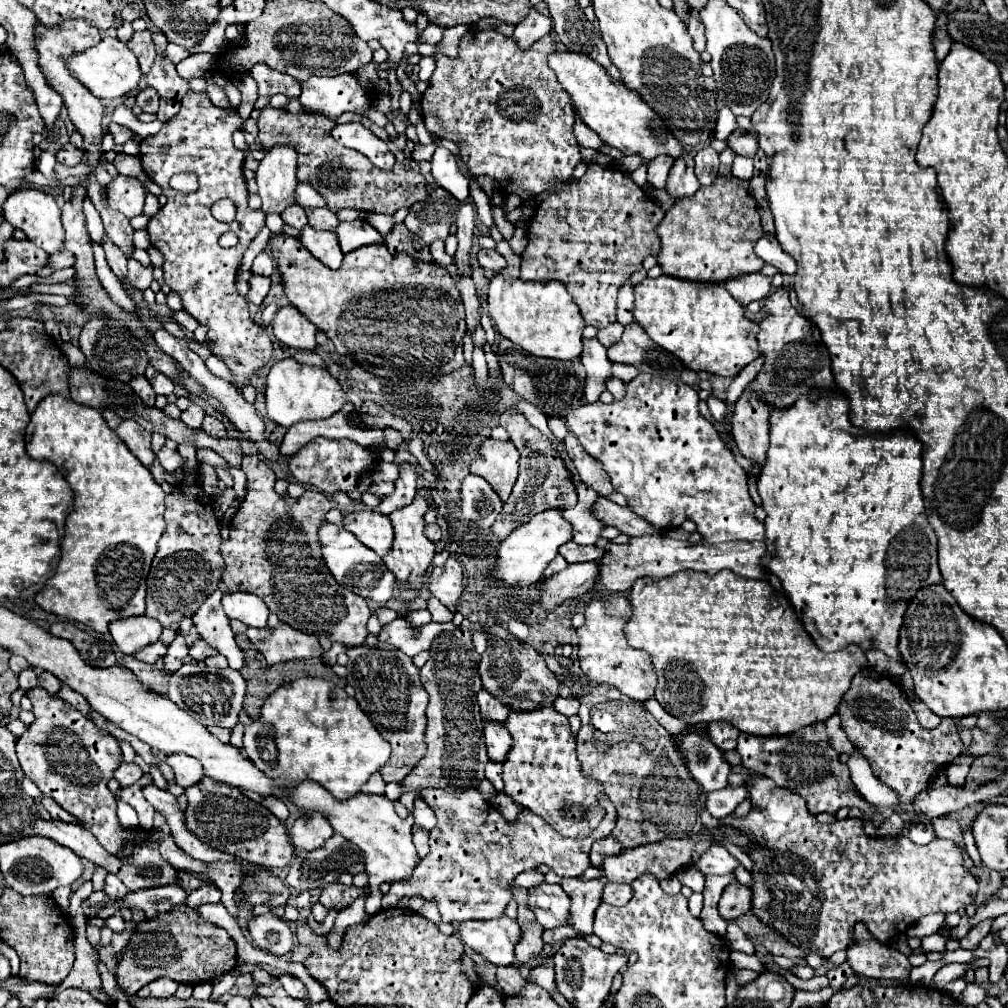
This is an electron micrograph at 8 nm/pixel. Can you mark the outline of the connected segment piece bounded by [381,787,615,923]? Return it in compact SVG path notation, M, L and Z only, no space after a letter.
M475 787L459 793L427 789L423 799L437 815L437 825L429 831L431 851L417 863L411 879L395 881L391 885L381 905L383 909L397 907L401 897L421 895L425 901L437 905L445 923L501 917L505 905L511 901L507 885L515 879L515 875L527 869L535 869L537 865L547 865L559 877L579 877L589 867L591 845L607 837L615 827L615 807L605 795L599 797L599 803L605 807L607 815L585 841L559 835L543 818L529 809L523 809L515 823L507 823L503 815L495 811Z

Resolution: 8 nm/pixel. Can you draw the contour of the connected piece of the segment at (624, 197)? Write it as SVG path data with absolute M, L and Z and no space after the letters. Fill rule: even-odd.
M591 165L589 171L567 191L551 193L537 205L537 213L527 223L527 247L521 255L521 279L559 279L565 283L569 295L579 305L587 325L603 329L615 321L617 289L625 277L639 271L647 255L657 255L661 239L657 225L665 217L665 211L649 199L649 195L621 169L607 169Z

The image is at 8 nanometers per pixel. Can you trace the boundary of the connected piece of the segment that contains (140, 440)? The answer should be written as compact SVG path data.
M131 419L123 421L115 431L145 467L153 465L157 455L151 449L151 433L149 431L145 431L137 421L131 421Z

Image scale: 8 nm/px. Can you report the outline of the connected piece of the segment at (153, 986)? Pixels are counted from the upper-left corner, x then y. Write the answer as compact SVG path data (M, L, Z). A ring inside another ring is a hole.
M157 979L139 989L139 997L171 997L175 995L179 983L171 979Z

